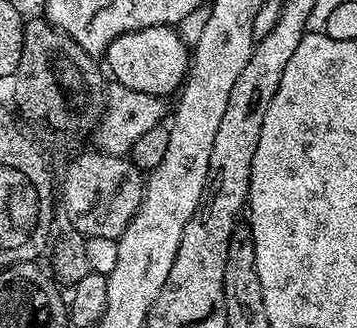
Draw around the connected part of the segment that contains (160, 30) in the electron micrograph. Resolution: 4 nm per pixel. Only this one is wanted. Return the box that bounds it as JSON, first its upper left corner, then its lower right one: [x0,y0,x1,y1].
[103,26,191,96]

